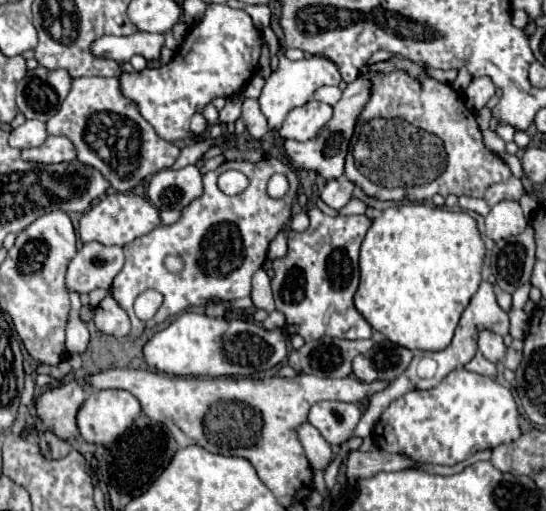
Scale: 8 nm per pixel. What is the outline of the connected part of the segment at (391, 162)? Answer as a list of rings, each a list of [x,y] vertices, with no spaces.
[[[407,71],[373,73],[369,81],[373,83],[373,91],[369,103],[363,107],[357,119],[356,128],[359,129],[359,137],[357,143],[353,142],[356,141],[354,138],[356,133],[354,133],[350,141],[344,171],[347,179],[359,185],[365,195],[381,201],[427,201],[437,193],[443,197],[451,193],[457,197],[461,195],[483,197],[489,185],[501,183],[511,175],[507,163],[485,147],[475,115],[463,105],[461,95],[455,89],[451,89],[451,85],[439,83],[431,77],[413,79]]]

